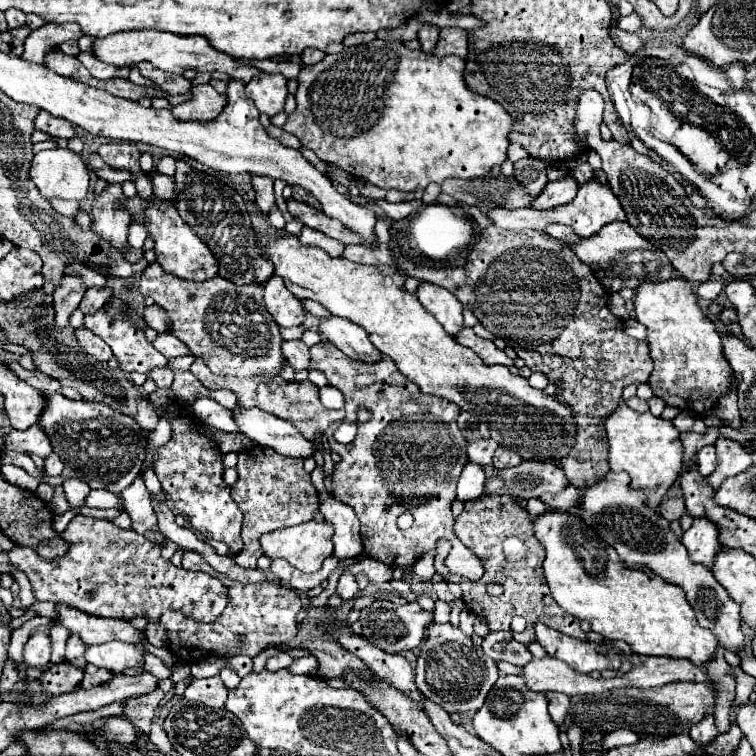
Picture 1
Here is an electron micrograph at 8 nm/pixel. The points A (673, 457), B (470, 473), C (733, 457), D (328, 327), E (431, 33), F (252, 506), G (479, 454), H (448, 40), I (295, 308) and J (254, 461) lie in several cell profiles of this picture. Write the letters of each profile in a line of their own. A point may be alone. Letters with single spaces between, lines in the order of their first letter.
A
B
C
D
E
F J
G
H
I

